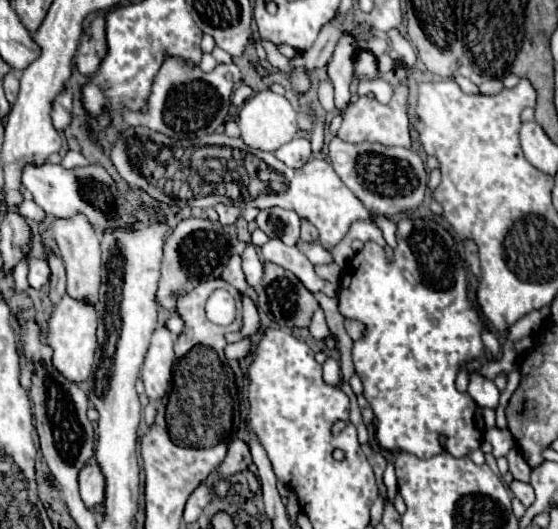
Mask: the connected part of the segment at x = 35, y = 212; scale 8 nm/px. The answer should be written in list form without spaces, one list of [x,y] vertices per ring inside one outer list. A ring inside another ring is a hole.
[[[24,201],[22,205],[20,205],[20,213],[24,213],[30,221],[34,221],[34,223],[42,223],[48,215],[46,215],[46,211],[42,211],[42,207],[38,207],[34,201]]]

